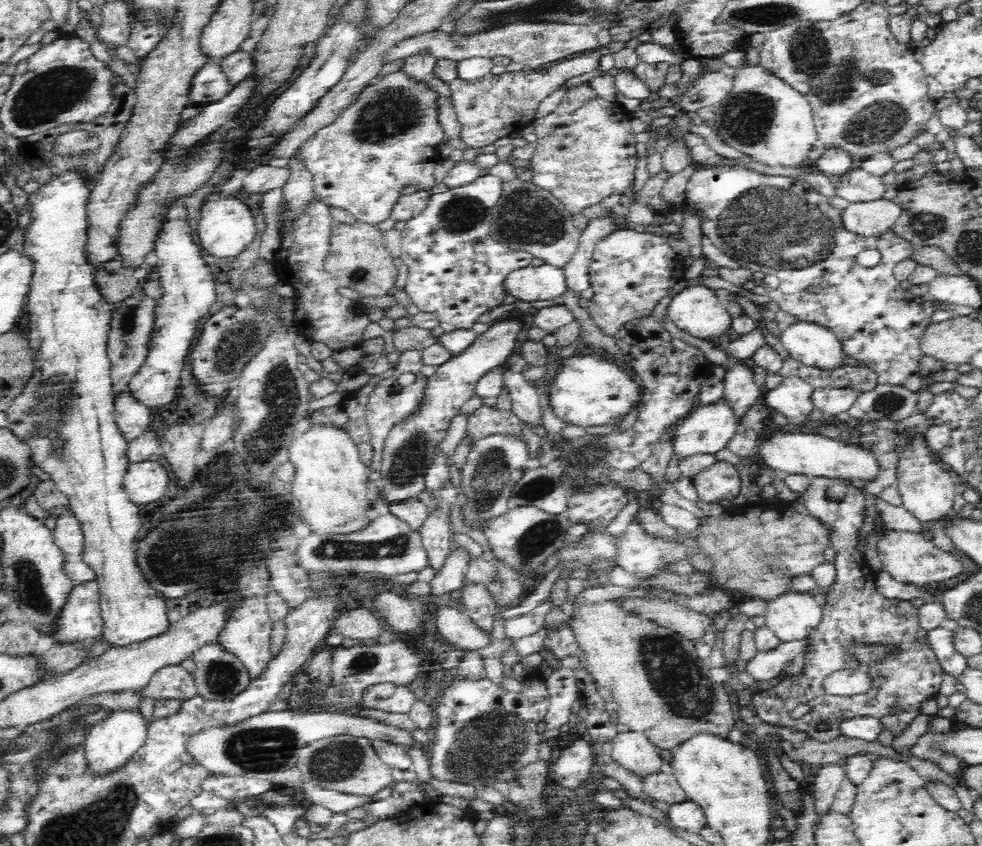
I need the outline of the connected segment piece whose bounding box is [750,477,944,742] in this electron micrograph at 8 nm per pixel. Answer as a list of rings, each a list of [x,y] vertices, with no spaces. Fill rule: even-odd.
[[[813,477],[808,488],[801,492],[798,499],[802,500],[805,511],[810,512],[814,517],[824,521],[833,529],[832,548],[835,551],[834,566],[836,567],[836,582],[826,594],[826,603],[822,608],[822,622],[810,636],[810,650],[804,656],[804,668],[796,676],[784,675],[779,678],[779,682],[764,690],[755,689],[750,698],[750,704],[756,710],[758,721],[772,726],[782,725],[790,728],[791,731],[804,731],[808,738],[814,738],[822,742],[834,740],[841,735],[840,724],[844,720],[860,716],[872,716],[882,720],[885,730],[891,732],[894,737],[900,736],[907,726],[921,713],[922,701],[935,692],[944,684],[944,673],[942,666],[937,661],[935,654],[923,644],[926,630],[922,628],[917,617],[917,607],[911,601],[902,601],[896,598],[886,598],[876,590],[876,572],[868,565],[864,555],[856,549],[859,528],[864,520],[864,510],[869,501],[869,497],[850,479]],[[882,642],[888,645],[900,647],[900,656],[892,656],[886,662],[874,664],[867,670],[871,680],[871,687],[860,694],[854,696],[836,696],[826,692],[824,680],[840,670],[856,670],[859,664],[843,653],[845,646],[852,643]]]

